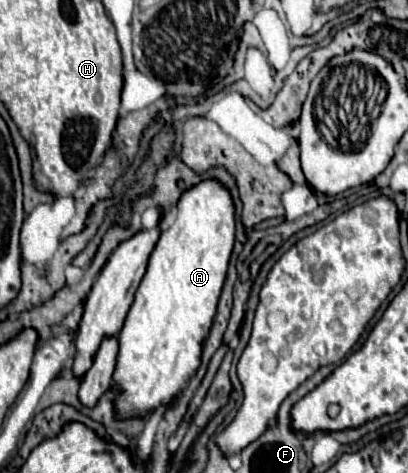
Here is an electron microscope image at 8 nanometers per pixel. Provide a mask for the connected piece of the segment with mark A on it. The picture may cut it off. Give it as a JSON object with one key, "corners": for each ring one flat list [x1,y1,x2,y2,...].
{"corners":[[207,178,185,190,177,202,177,208,179,216,161,234,155,250,151,252,147,272,137,288,123,330,119,332,119,356,113,382,121,390,115,402,121,416,153,412,161,404,171,404,179,396,181,388,199,368,201,348,213,324,219,294,227,276,227,266,235,244,235,204,231,192,223,186,223,182]]}

